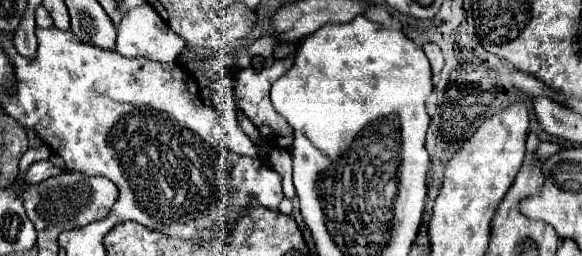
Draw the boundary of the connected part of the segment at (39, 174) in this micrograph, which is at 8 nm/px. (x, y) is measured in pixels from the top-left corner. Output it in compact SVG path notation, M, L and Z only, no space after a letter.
M40 160L40 162L34 162L28 172L26 172L26 182L28 184L40 184L52 176L58 176L58 174L64 174L64 172L70 172L66 168L56 168L50 160Z

